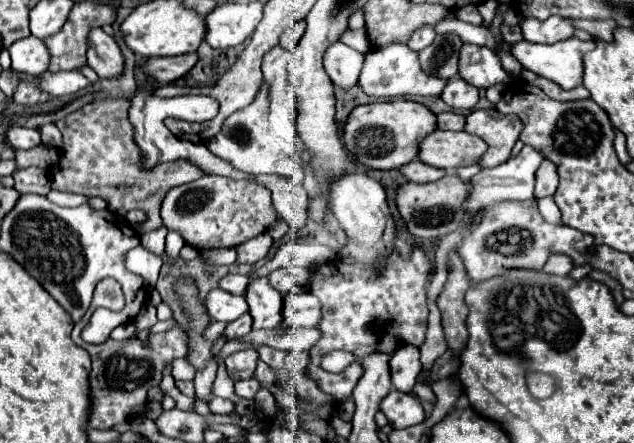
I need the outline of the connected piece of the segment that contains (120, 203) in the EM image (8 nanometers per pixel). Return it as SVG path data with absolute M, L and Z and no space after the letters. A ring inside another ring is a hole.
M104 98L90 102L84 108L68 114L64 120L56 122L62 132L62 150L58 150L58 162L50 166L48 174L54 190L84 194L88 198L104 198L110 210L120 216L124 216L132 208L146 212L148 220L140 224L140 232L146 234L162 226L160 204L166 192L204 174L186 160L158 164L156 168L152 168L152 172L144 172L144 168L140 168L140 150L134 142L128 108L130 100L126 98Z

